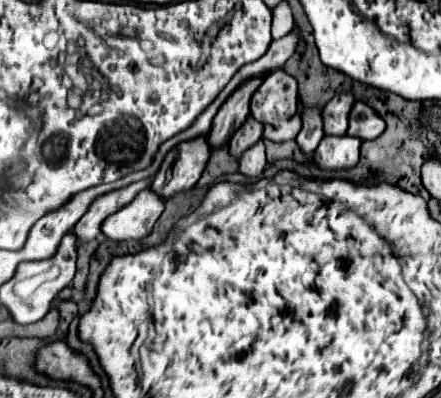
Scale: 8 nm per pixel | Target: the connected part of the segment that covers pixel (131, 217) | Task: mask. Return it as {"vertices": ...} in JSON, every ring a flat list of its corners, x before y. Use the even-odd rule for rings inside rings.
{"vertices":[[143,189,131,203,103,221,103,235,113,241,139,241,153,231,155,221,163,213,165,203,149,189]]}

